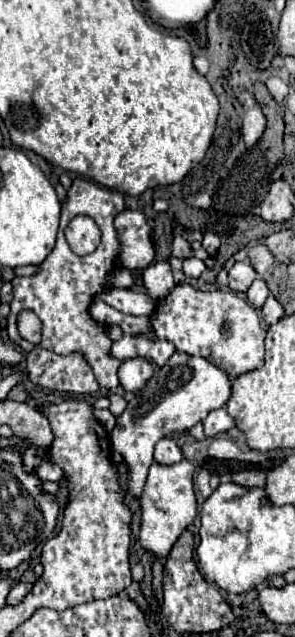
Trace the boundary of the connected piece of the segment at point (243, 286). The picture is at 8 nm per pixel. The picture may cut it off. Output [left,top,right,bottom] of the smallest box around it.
[229,261,257,293]

